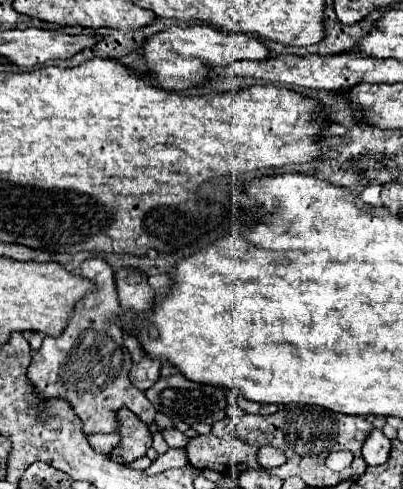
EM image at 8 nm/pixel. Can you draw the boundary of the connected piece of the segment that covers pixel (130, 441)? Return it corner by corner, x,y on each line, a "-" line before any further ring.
122,409
118,413
120,421
120,435
124,437
122,443
110,453
110,457
118,463
132,463
136,457
144,457
146,449
152,445
152,433
146,423
134,419
134,413

